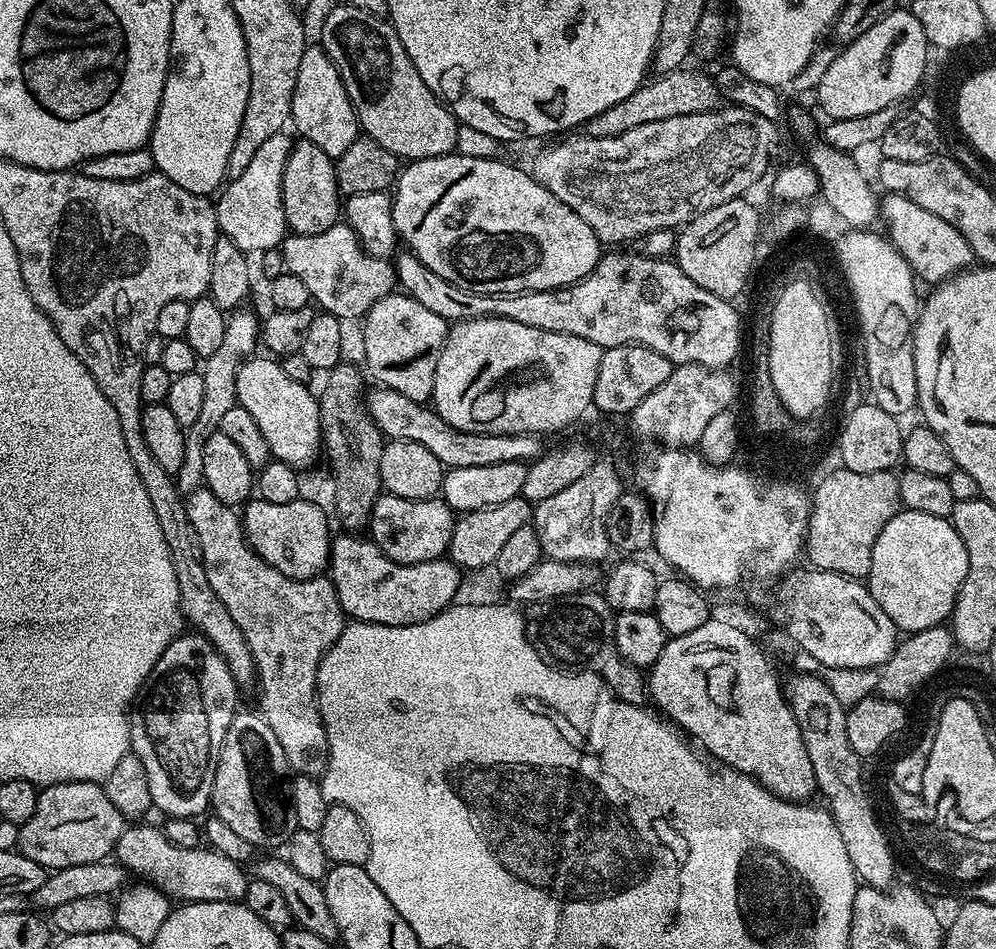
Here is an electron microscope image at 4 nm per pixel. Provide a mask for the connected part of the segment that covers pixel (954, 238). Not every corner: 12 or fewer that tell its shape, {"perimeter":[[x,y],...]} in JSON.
{"perimeter":[[910,198],[878,212],[892,247],[921,281],[973,267],[957,228]]}

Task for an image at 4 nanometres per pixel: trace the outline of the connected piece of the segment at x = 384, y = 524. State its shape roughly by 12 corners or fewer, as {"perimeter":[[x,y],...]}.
{"perimeter":[[381,494],[370,536],[394,562],[447,553],[457,517],[443,499]]}

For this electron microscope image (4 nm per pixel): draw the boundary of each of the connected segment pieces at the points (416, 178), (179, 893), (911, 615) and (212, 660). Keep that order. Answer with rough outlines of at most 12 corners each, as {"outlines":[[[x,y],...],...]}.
{"outlines":[[[525,169],[396,177],[397,235],[464,292],[585,280],[594,230]],[[149,822],[125,827],[115,863],[180,902],[243,901],[249,877]],[[901,510],[866,583],[901,633],[943,625],[967,573],[945,517]],[[199,634],[168,643],[130,713],[168,818],[209,811],[238,685]]]}

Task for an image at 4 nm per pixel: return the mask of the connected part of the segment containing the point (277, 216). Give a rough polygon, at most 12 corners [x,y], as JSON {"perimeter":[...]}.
{"perimeter":[[270,134],[215,201],[246,254],[285,239],[282,178],[294,143]]}

